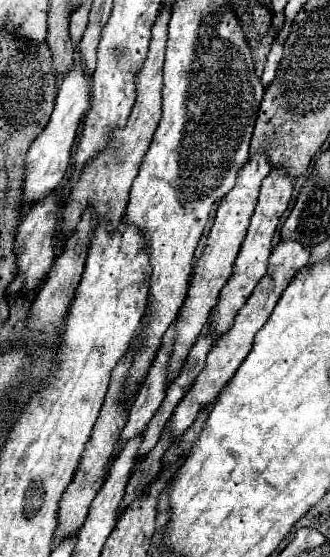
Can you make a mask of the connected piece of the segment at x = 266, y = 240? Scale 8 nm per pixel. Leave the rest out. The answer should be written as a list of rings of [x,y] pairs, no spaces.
[[[272,168],[272,172],[264,178],[262,182],[262,190],[260,190],[260,198],[258,198],[258,206],[254,210],[246,240],[238,252],[238,258],[234,262],[232,274],[228,278],[228,282],[224,284],[224,288],[220,290],[220,298],[216,302],[216,306],[212,308],[210,314],[210,324],[214,328],[214,338],[226,334],[226,330],[234,324],[234,318],[238,314],[238,310],[244,306],[244,302],[248,300],[248,296],[252,294],[252,290],[256,288],[256,284],[264,278],[266,268],[268,268],[268,258],[272,254],[272,240],[274,240],[274,232],[278,228],[280,216],[286,212],[288,202],[292,196],[292,178],[288,178],[288,174],[284,174],[282,168]]]

